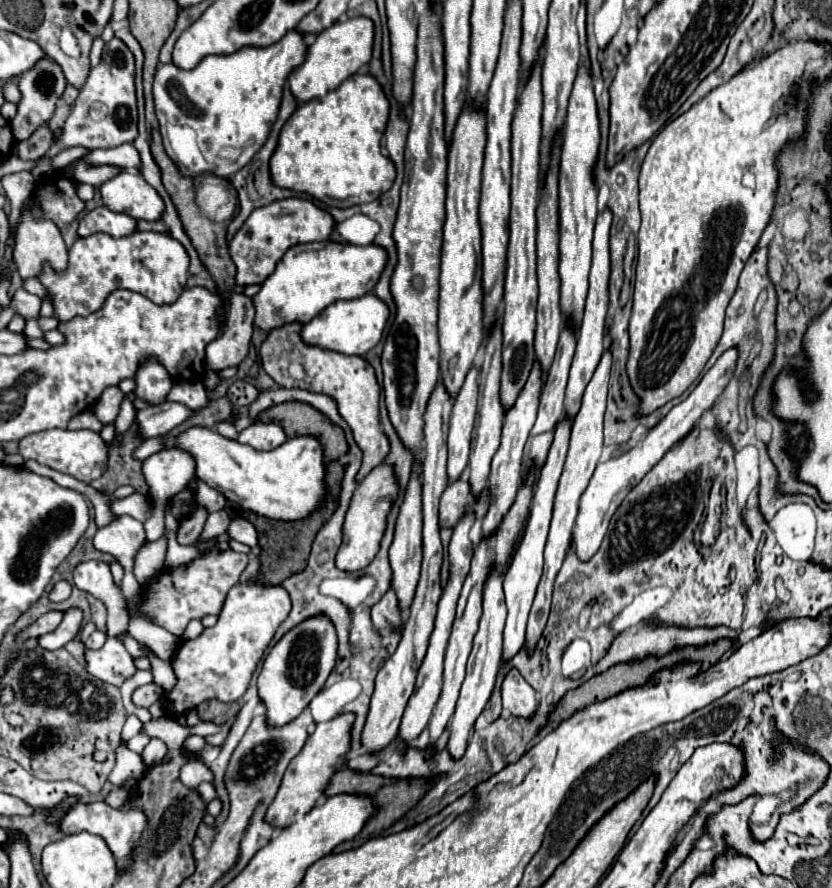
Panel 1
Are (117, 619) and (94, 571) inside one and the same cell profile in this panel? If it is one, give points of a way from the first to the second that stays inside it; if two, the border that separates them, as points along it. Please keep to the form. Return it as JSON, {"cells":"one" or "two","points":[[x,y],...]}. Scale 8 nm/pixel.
{"cells":"one","points":[[104,581]]}

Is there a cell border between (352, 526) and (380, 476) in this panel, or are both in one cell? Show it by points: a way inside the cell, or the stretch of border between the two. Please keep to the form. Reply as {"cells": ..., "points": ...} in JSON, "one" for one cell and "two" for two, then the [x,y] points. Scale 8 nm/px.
{"cells":"one","points":[[370,502]]}

